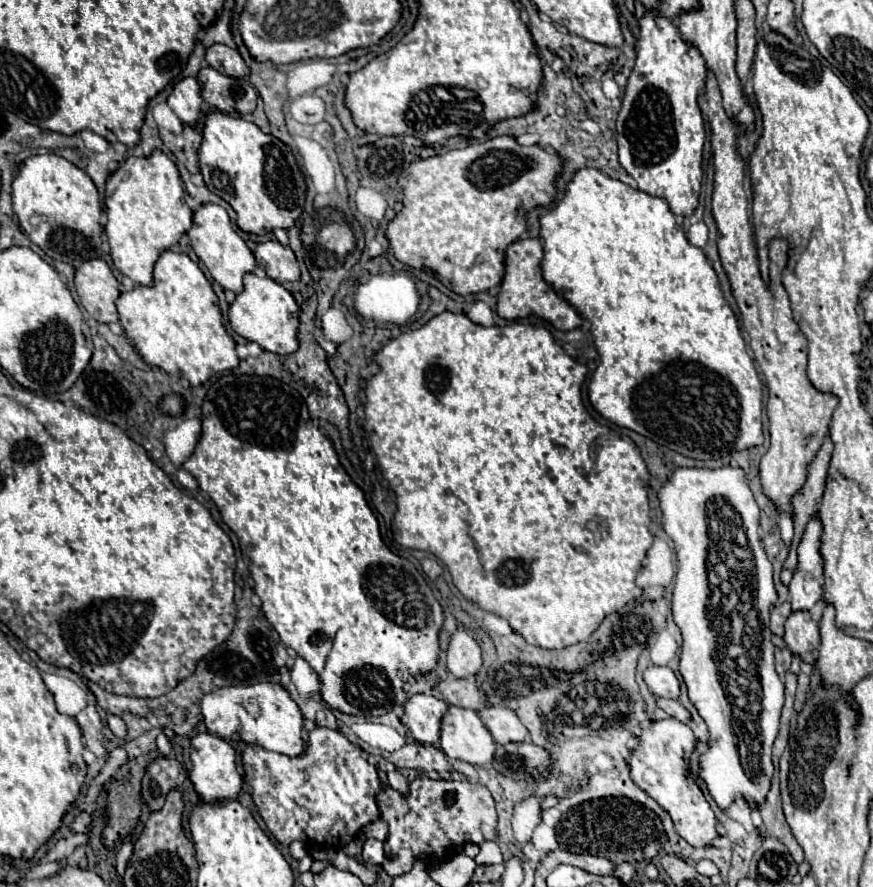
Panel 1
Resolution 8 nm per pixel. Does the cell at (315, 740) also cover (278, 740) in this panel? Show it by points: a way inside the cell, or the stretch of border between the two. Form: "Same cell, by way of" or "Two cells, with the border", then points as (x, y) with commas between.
Two cells, with the border (245, 745), (260, 745), (264, 749), (288, 755), (288, 757), (297, 757), (305, 749), (304, 731)

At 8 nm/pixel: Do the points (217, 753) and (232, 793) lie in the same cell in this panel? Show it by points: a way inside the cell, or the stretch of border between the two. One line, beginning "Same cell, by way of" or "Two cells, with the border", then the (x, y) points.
Same cell, by way of (212, 775)

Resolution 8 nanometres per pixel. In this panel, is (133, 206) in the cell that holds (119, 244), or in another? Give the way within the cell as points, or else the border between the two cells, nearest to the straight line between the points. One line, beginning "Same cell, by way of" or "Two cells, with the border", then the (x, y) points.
Same cell, by way of (133, 227)

